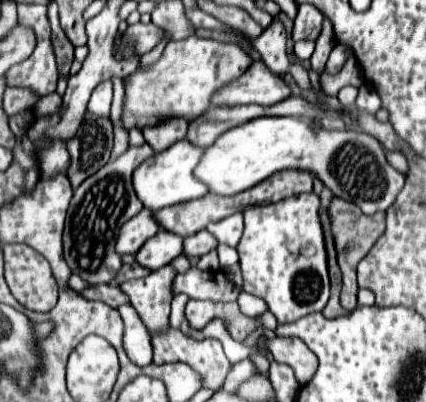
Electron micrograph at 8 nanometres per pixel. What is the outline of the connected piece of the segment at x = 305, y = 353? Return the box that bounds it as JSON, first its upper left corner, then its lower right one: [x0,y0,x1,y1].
[268,337,318,384]

